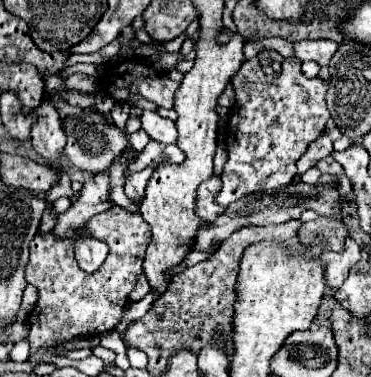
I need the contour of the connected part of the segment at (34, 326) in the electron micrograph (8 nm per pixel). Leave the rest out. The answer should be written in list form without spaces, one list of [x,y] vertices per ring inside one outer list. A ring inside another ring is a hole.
[[[112,206],[110,210],[96,214],[80,230],[80,234],[82,232],[90,232],[92,236],[98,236],[98,240],[106,240],[106,244],[110,244],[106,264],[102,264],[102,268],[94,274],[86,274],[78,268],[78,262],[74,258],[74,238],[54,238],[48,232],[44,236],[34,236],[30,244],[26,282],[38,288],[38,312],[28,314],[28,340],[32,352],[42,346],[50,348],[78,336],[104,334],[108,330],[114,330],[126,308],[128,294],[134,290],[138,276],[144,274],[142,262],[152,234],[150,226],[142,220],[140,214],[130,214],[120,206]]]

